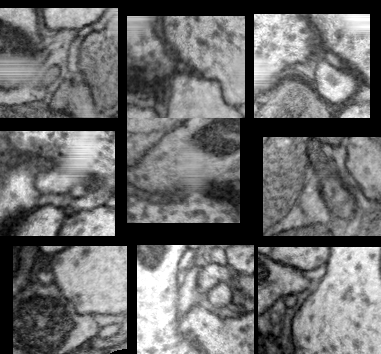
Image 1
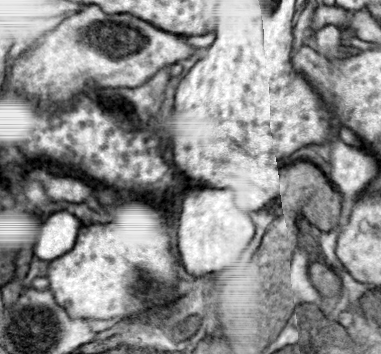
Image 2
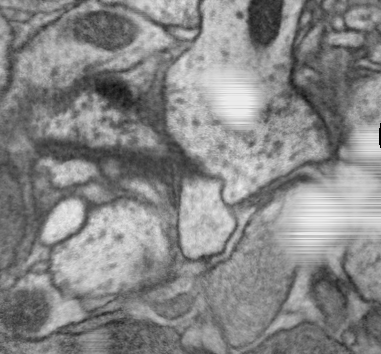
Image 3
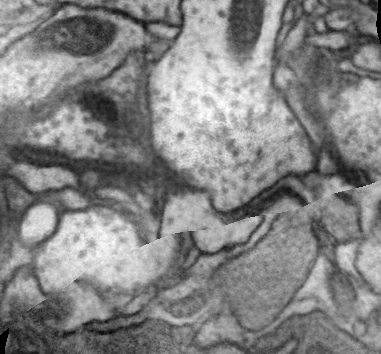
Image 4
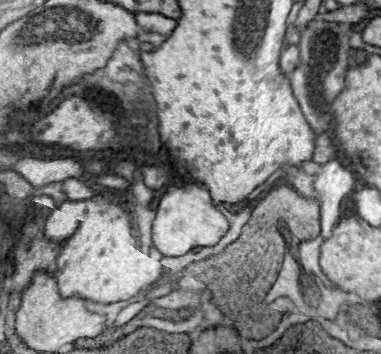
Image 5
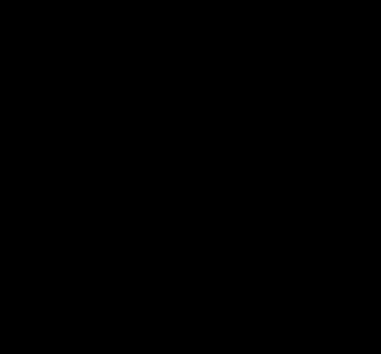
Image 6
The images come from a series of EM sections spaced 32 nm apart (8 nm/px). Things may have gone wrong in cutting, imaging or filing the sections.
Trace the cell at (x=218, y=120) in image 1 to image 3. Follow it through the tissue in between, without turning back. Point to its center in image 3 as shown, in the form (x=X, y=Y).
(x=97, y=40)

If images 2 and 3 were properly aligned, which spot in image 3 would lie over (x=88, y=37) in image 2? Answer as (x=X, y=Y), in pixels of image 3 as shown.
(x=86, y=29)

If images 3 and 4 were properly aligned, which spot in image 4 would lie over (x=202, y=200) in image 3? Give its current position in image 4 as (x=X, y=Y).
(x=191, y=209)

